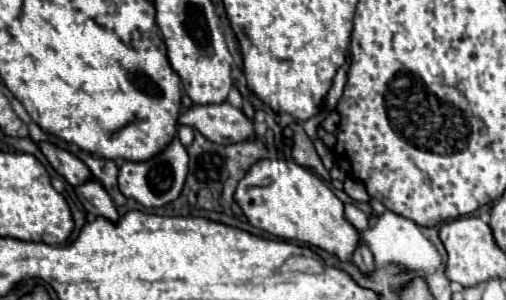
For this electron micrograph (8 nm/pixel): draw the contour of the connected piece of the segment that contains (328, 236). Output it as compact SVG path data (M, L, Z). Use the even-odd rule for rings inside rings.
M290 159L258 161L238 183L234 201L254 227L286 241L320 247L322 251L336 255L340 261L350 261L360 245L360 231L344 217L344 203L320 177Z

